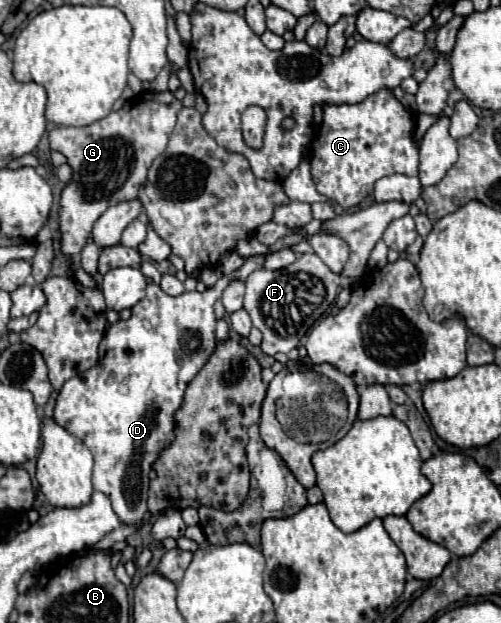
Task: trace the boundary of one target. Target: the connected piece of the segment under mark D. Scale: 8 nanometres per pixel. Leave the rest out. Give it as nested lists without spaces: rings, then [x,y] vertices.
[[[263,255],[251,257],[235,273],[221,277],[213,289],[207,289],[203,293],[185,291],[177,297],[163,293],[161,287],[151,281],[147,285],[147,295],[131,309],[131,319],[117,321],[105,333],[99,345],[99,363],[91,367],[87,373],[69,379],[61,387],[53,419],[57,425],[61,425],[71,435],[79,437],[91,449],[95,457],[93,487],[111,499],[113,511],[117,513],[123,525],[137,525],[143,521],[147,513],[149,471],[155,461],[155,453],[159,453],[159,445],[163,445],[163,441],[171,441],[171,429],[175,427],[175,423],[171,421],[171,413],[179,409],[179,401],[183,399],[183,389],[187,387],[187,381],[195,377],[195,373],[203,367],[203,361],[207,361],[207,357],[213,353],[217,345],[215,341],[217,317],[213,313],[213,303],[221,297],[231,277],[247,279],[249,273],[261,267],[263,267]]]

